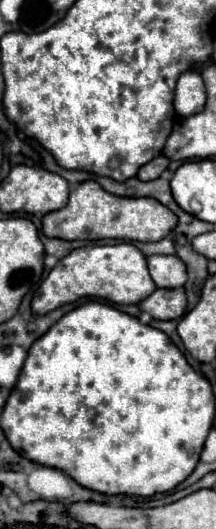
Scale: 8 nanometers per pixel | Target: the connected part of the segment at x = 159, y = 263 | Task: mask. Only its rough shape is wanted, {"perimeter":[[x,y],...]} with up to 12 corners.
{"perimeter":[[150,256],[148,270],[158,288],[186,282],[176,256]]}

